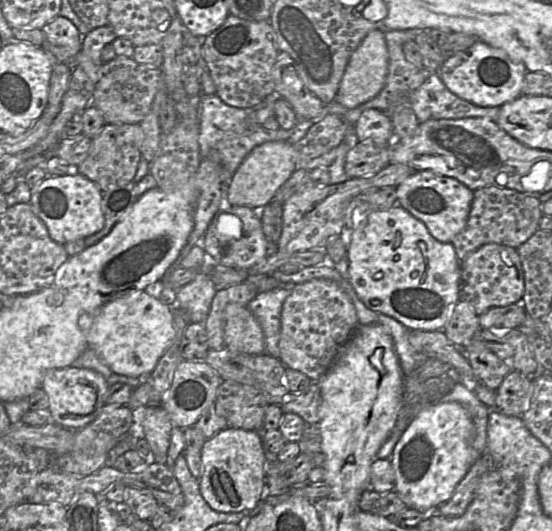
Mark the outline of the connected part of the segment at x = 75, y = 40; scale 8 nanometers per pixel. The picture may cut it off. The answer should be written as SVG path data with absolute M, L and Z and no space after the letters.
M57 16L42 27L47 42L68 51L68 56L75 57L82 46L82 36L74 24L67 18Z

